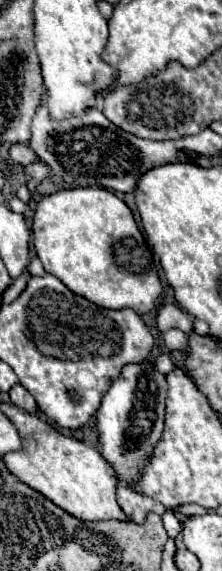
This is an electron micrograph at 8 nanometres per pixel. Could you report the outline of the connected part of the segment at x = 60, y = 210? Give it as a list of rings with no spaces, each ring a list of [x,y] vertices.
[[[80,187],[42,197],[36,207],[32,237],[46,273],[56,275],[72,293],[104,309],[130,307],[138,315],[154,309],[162,283],[152,269],[150,247],[130,207],[114,193],[100,187]]]

